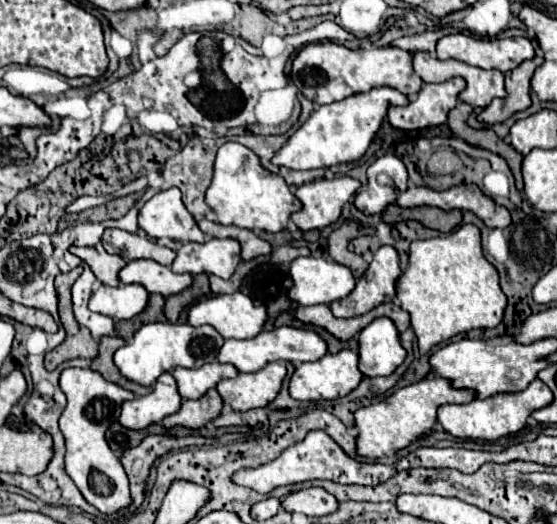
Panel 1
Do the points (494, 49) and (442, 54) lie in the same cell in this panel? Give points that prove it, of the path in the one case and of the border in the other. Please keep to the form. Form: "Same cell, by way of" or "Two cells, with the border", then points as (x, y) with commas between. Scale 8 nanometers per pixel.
Same cell, by way of (466, 55)

